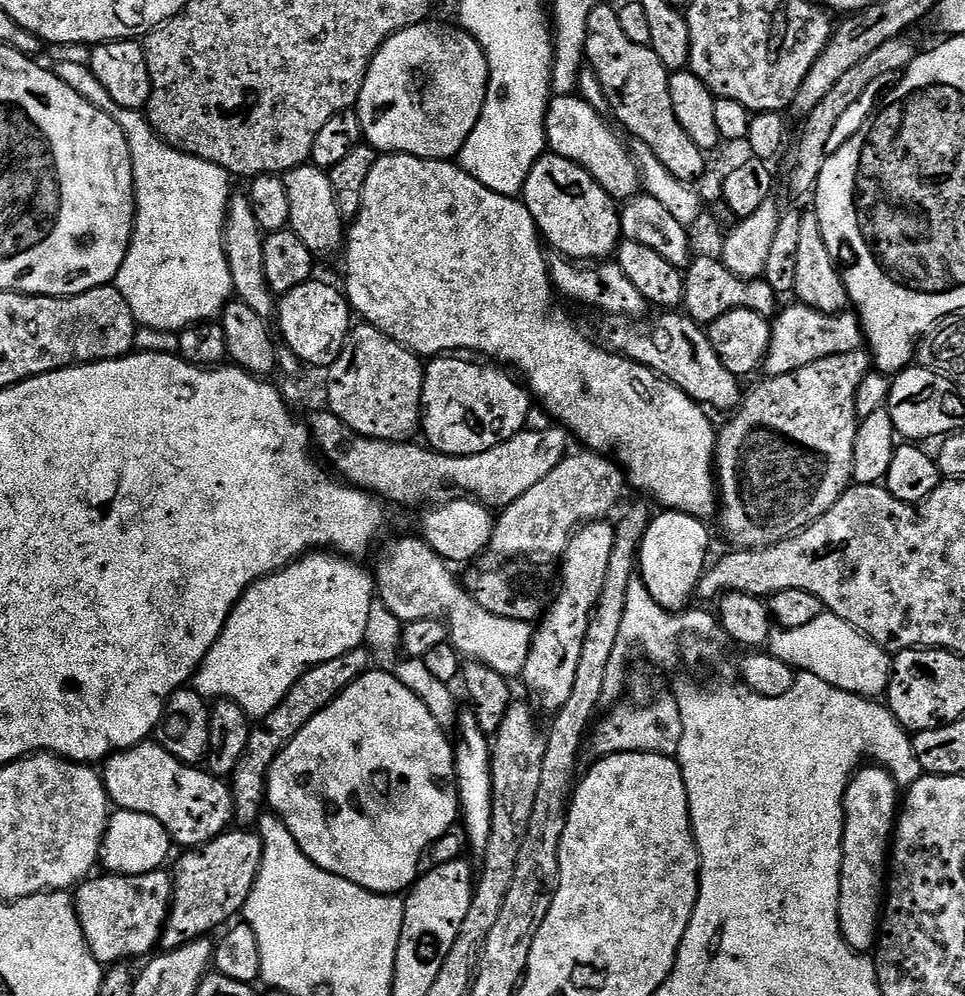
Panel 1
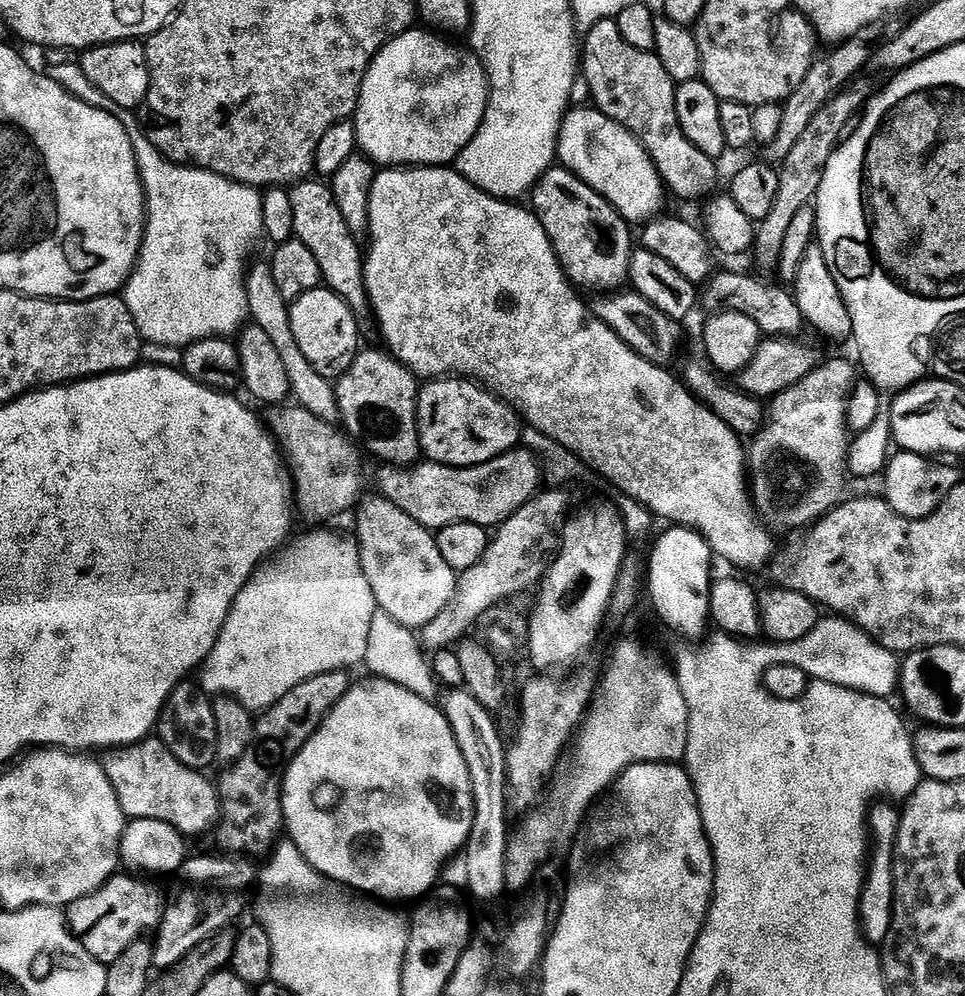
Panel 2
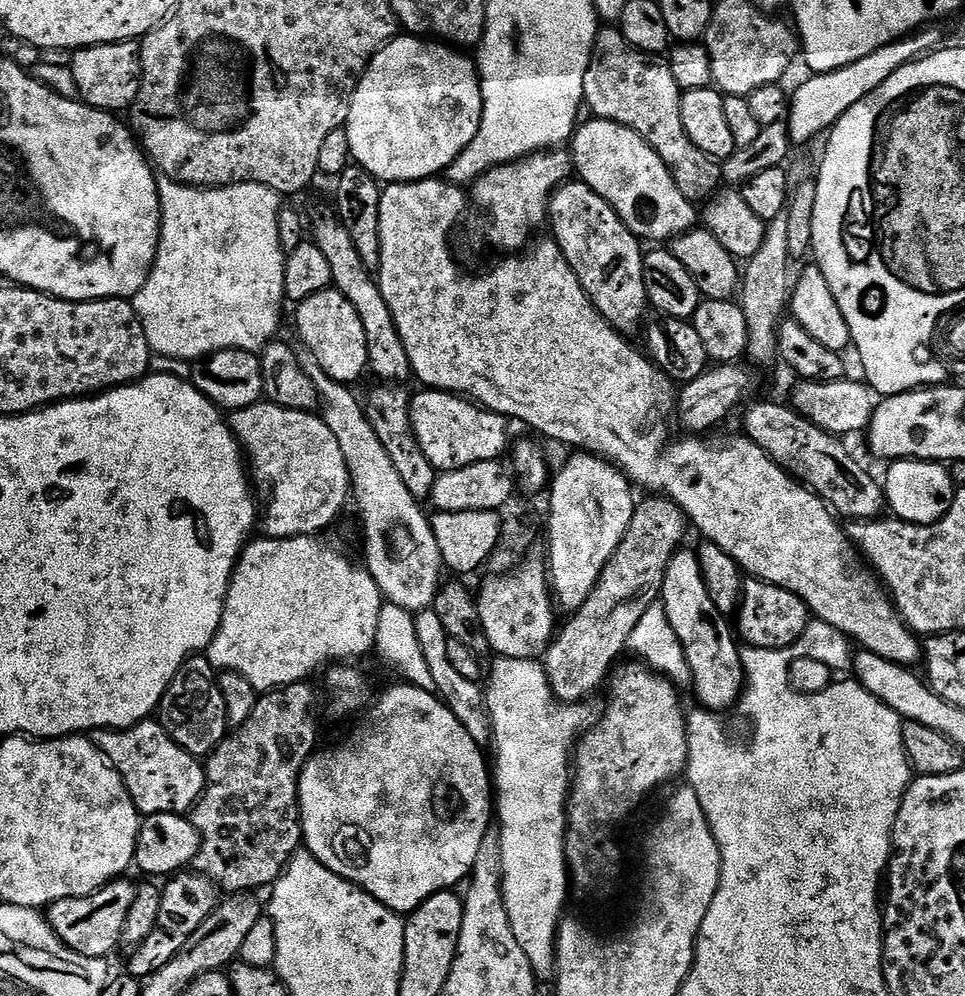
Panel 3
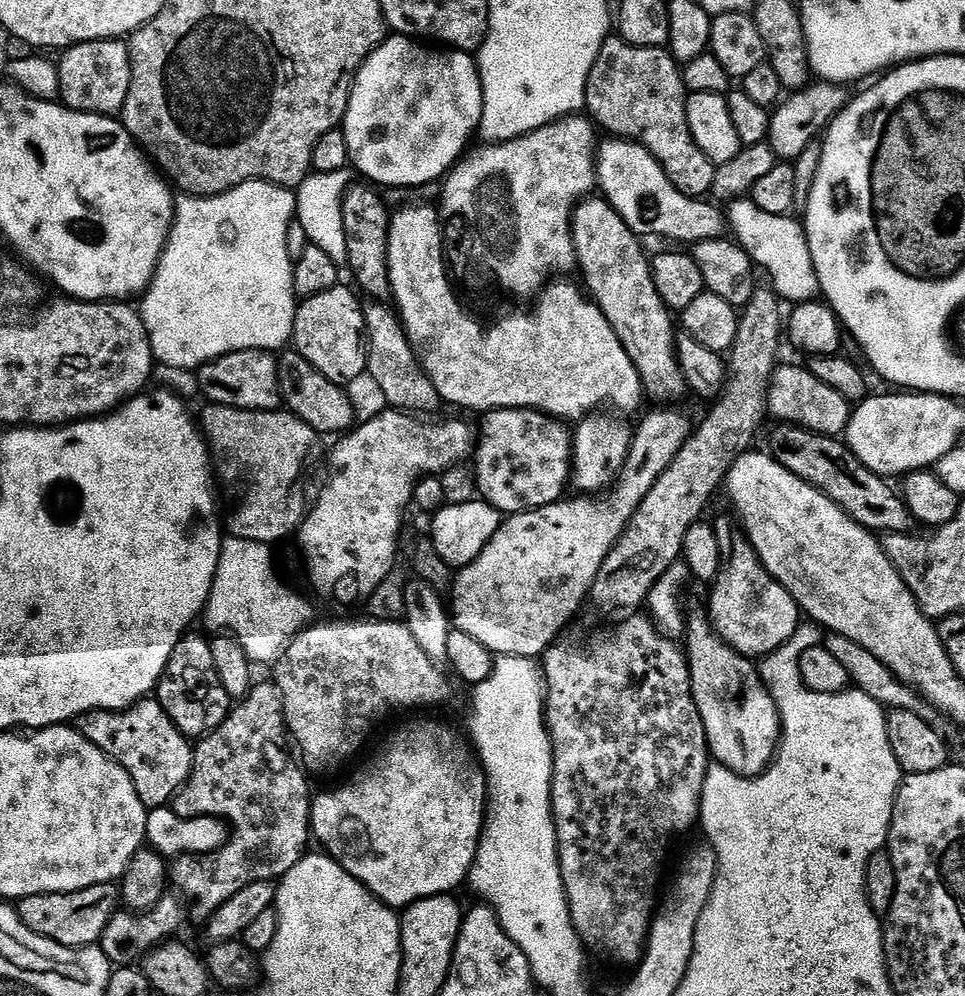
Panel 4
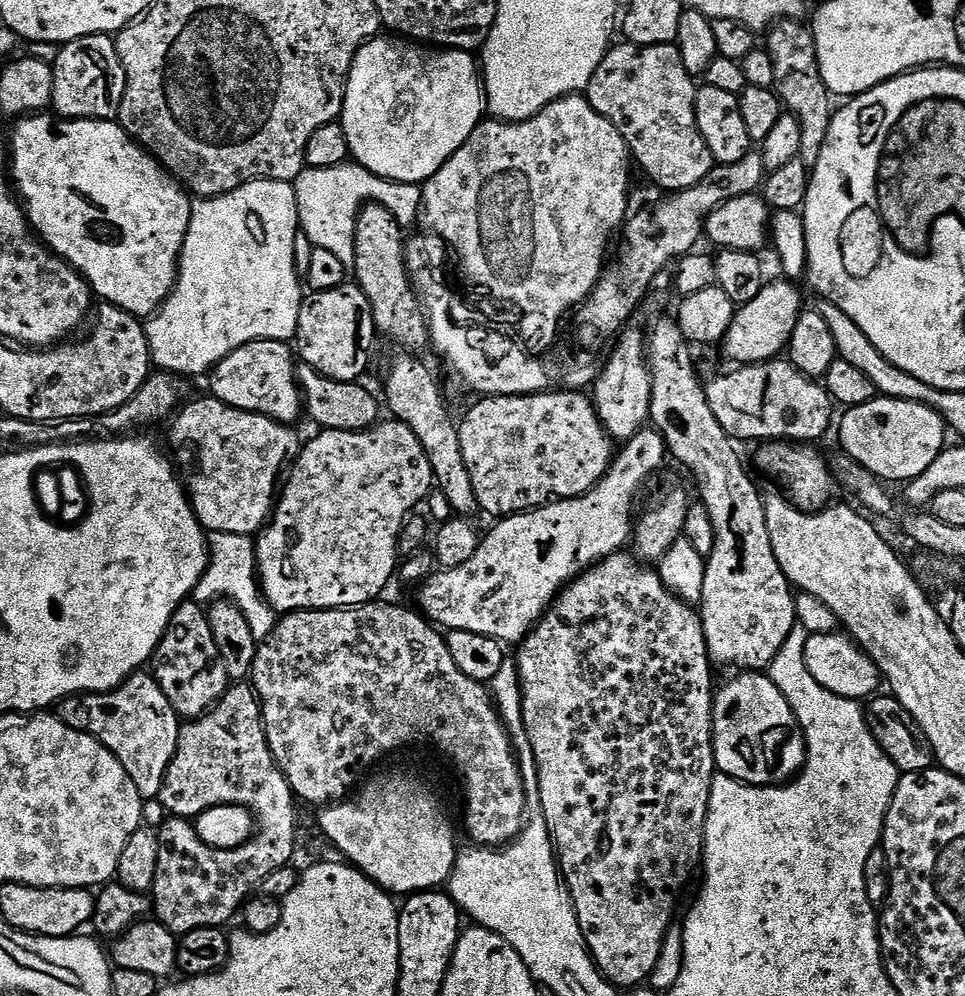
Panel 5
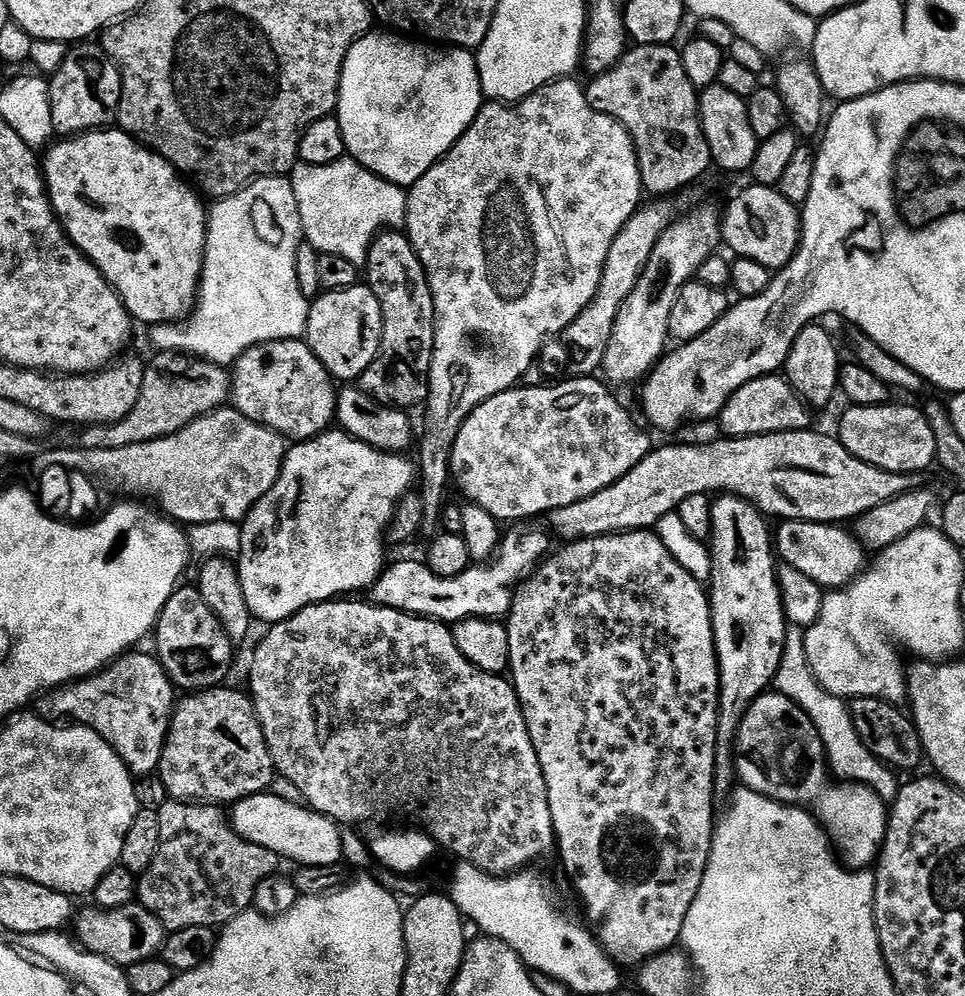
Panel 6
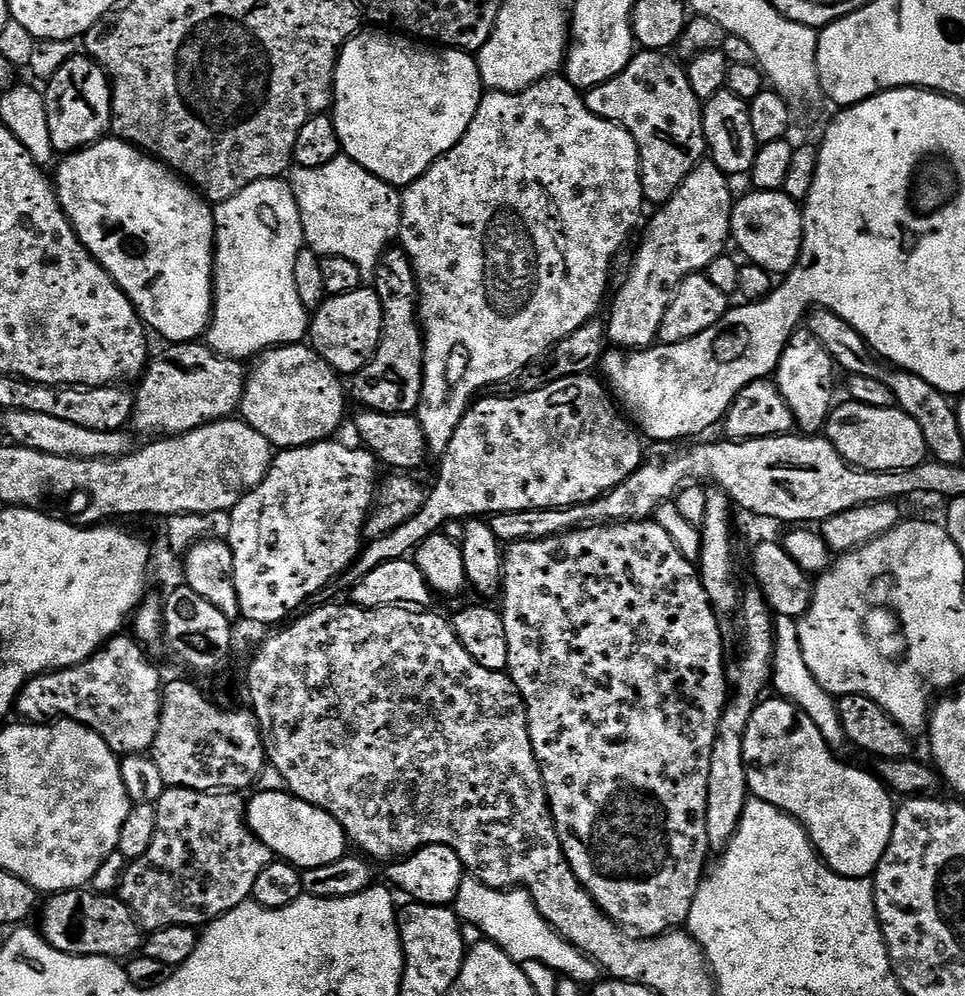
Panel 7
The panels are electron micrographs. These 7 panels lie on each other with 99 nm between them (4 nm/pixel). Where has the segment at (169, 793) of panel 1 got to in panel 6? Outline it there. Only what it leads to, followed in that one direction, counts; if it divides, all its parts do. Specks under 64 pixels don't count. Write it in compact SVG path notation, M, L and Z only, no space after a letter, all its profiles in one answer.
M129 651L92 676L85 676L84 679L74 680L70 684L61 684L59 688L43 693L35 701L34 708L44 720L71 722L94 730L116 751L118 758L122 758L122 762L128 767L133 777L148 778L160 766L162 750L168 737L168 724L172 720L174 685L155 655L148 653L147 656L146 653L140 651Z

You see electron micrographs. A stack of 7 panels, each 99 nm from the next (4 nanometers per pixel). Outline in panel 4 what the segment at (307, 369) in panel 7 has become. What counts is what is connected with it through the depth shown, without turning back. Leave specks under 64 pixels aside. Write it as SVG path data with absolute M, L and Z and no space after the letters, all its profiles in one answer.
M242 350L203 364L198 369L200 391L211 403L255 412L270 412L281 407L280 387L276 377L277 357L271 352Z

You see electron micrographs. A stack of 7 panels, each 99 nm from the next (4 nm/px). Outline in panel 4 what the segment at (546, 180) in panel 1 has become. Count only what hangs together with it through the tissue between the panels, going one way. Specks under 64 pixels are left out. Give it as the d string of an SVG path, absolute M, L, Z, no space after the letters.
M585 198L576 206L572 214L572 241L576 251L576 262L578 272L584 275L583 287L587 295L606 314L606 322L618 334L618 342L630 354L630 362L638 370L638 374L644 383L645 393L652 396L656 402L676 402L684 396L684 392L689 391L688 383L684 377L684 372L680 369L680 360L676 356L677 329L672 329L673 313L662 302L658 290L654 286L652 277L652 265L649 257L644 257L644 248L641 237L626 226L623 218L612 209L611 204L603 198Z

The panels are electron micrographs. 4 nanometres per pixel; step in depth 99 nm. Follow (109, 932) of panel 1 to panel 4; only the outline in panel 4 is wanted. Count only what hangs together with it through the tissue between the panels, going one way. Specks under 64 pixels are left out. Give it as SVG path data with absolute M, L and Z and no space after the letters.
M111 883L90 886L77 892L34 894L19 901L18 911L21 922L34 934L50 938L67 948L90 948L99 945L102 934L108 930L121 904L119 887Z

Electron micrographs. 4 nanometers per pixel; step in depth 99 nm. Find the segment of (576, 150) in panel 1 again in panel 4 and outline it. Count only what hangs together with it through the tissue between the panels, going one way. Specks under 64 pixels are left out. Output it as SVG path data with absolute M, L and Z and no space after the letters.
M608 138L608 141L606 141L605 144L603 141L603 143L601 143L596 149L596 182L599 191L604 191L601 192L603 199L607 200L608 203L611 204L612 209L614 209L614 211L617 212L617 214L619 214L619 216L624 219L624 221L626 222L626 226L630 226L630 230L636 233L636 235L641 238L647 238L647 236L661 236L661 238L664 240L681 240L681 242L685 244L684 246L691 246L695 244L698 240L719 240L725 235L725 213L721 211L721 209L719 212L719 210L715 208L715 206L717 207L715 203L712 203L713 205L704 204L708 202L705 202L703 199L693 198L679 192L679 190L670 182L670 178L668 177L668 175L665 174L662 170L662 166L653 156L651 156L649 152L646 151L646 149L642 147L641 144L633 144L630 140L622 140L619 138Z

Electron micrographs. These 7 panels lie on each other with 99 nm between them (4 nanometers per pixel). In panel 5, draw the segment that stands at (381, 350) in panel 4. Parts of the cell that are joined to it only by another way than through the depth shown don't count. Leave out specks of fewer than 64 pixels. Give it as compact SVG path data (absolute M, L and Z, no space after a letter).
M400 354L392 360L388 368L388 377L384 380L384 396L386 408L393 417L414 430L414 434L426 450L430 458L435 487L446 498L450 498L453 513L472 514L481 511L480 503L474 490L474 482L470 482L470 470L466 470L466 462L462 458L462 442L457 421L452 421L452 412L444 401L444 392L436 381L436 376L420 361L416 354Z

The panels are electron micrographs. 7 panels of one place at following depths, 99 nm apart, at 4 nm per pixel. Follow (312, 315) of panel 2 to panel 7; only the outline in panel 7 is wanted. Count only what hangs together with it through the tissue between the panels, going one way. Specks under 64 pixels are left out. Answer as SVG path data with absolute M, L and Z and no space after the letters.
M361 286L341 296L328 296L311 317L311 347L335 372L361 372L372 361L376 347L380 345L383 317L382 302L378 302L375 287Z

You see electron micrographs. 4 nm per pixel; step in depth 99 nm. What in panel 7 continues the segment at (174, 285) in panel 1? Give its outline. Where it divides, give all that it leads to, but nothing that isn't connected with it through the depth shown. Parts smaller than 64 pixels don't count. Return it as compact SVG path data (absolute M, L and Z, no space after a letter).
M277 178L275 180L259 180L246 190L234 194L226 202L215 205L214 215L216 218L216 250L214 253L214 267L212 270L212 290L214 299L212 301L212 323L209 324L206 333L206 343L212 351L220 356L230 356L233 360L241 362L255 357L261 352L266 352L270 348L278 348L286 344L301 343L310 332L310 312L302 306L302 298L298 298L298 290L294 286L294 258L298 258L301 248L305 247L304 231L302 230L302 218L298 214L298 202L292 193L292 185L287 179Z

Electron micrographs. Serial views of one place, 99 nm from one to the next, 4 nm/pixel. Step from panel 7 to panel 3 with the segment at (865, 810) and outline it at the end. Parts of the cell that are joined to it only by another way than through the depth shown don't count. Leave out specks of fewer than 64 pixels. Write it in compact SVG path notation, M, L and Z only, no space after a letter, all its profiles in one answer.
M695 551L675 552L665 572L659 599L666 610L666 618L670 618L670 626L674 626L674 634L678 634L678 642L682 642L692 675L691 691L696 692L705 709L717 714L723 713L723 708L731 704L733 707L745 689L744 667L740 661L741 645L734 635L733 625L732 628L728 625L729 617L720 612L714 602L710 602L710 594L702 578L700 557Z

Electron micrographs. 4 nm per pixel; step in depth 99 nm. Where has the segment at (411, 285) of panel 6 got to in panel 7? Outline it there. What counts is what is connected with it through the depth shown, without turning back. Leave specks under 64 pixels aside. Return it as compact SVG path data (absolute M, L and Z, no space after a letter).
M392 246L381 254L374 287L384 311L380 345L376 347L372 361L351 377L350 396L360 403L361 409L370 412L412 414L420 407L424 385L424 329L420 326L420 291L416 285L416 275L403 248Z

